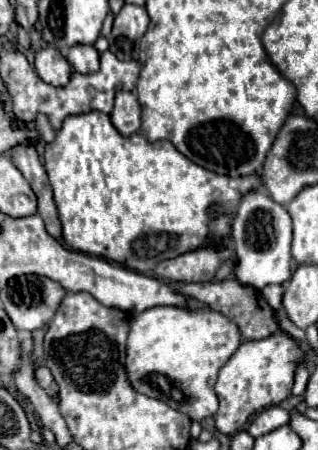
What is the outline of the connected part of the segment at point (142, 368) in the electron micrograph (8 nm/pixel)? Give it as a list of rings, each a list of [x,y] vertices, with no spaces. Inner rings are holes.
[[[151,307],[131,319],[127,339],[129,381],[139,393],[167,403],[171,409],[185,413],[191,421],[201,421],[217,413],[215,381],[219,369],[239,345],[239,327],[223,313],[205,307]]]

